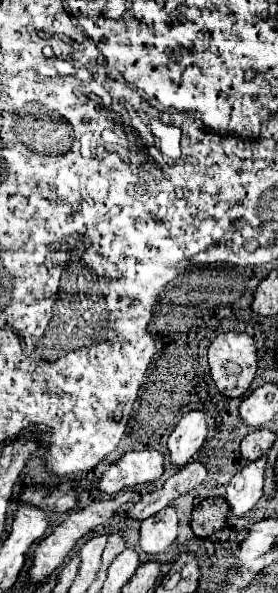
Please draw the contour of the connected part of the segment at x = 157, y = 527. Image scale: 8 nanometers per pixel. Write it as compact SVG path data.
M172 505L164 507L162 513L156 513L142 521L140 527L140 549L148 555L158 555L166 551L178 531L178 515Z

